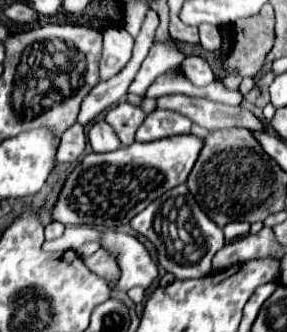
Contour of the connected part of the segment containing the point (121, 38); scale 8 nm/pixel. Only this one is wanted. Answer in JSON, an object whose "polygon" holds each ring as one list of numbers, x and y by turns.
{"polygon":[[125,29,103,31,103,57,101,57,101,79,111,79,129,63,135,39]]}

